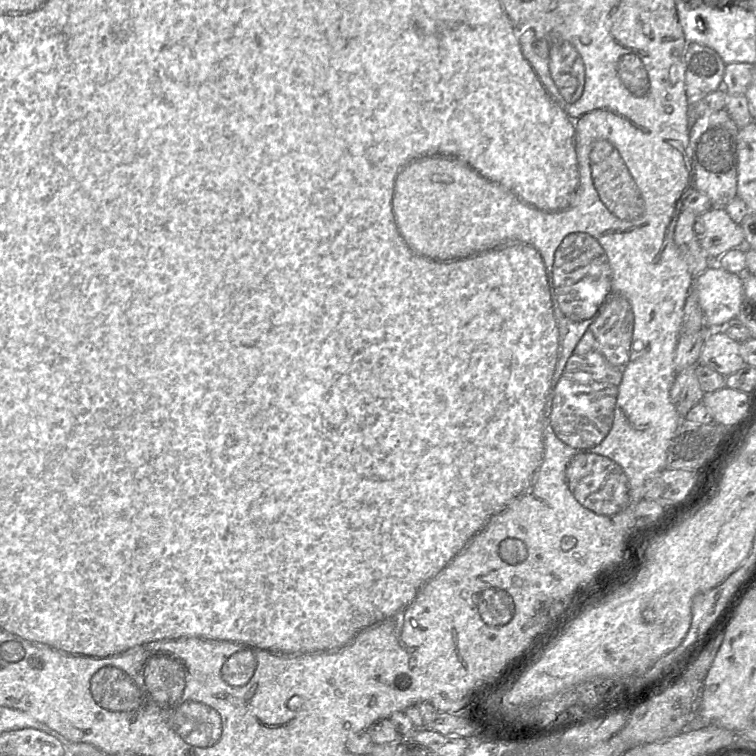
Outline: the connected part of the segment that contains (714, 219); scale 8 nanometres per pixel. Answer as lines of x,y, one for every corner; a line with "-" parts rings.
713,207
699,215
700,221
704,227
700,244
707,256
711,260
711,265
717,265
717,260
727,251
744,247
744,233
740,224
734,222
724,207

